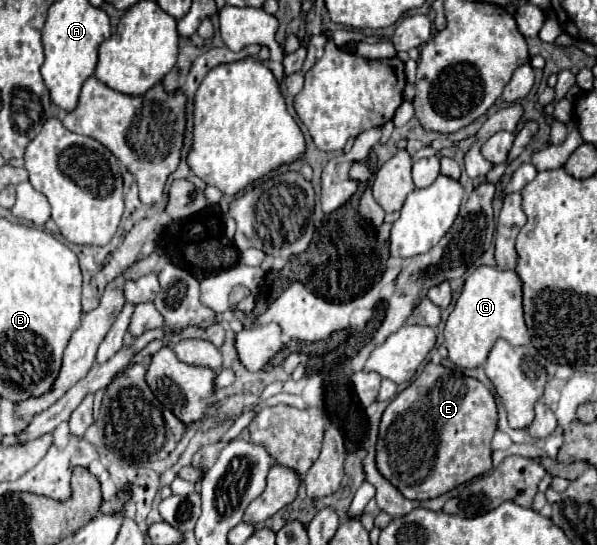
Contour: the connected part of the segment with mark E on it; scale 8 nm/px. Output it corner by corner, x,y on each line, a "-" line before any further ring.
427,363
421,375
383,413
377,467
407,499
433,499
491,469
491,437
495,429
495,399
481,381

